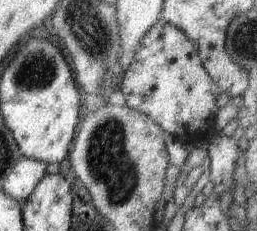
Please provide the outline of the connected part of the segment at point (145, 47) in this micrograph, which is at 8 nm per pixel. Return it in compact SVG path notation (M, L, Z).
M163 18L141 37L136 54L131 56L125 67L121 91L129 108L152 118L167 135L175 137L184 145L197 144L201 136L209 136L209 132L215 129L216 114L219 110L216 100L221 90L205 70L195 43L182 30Z

